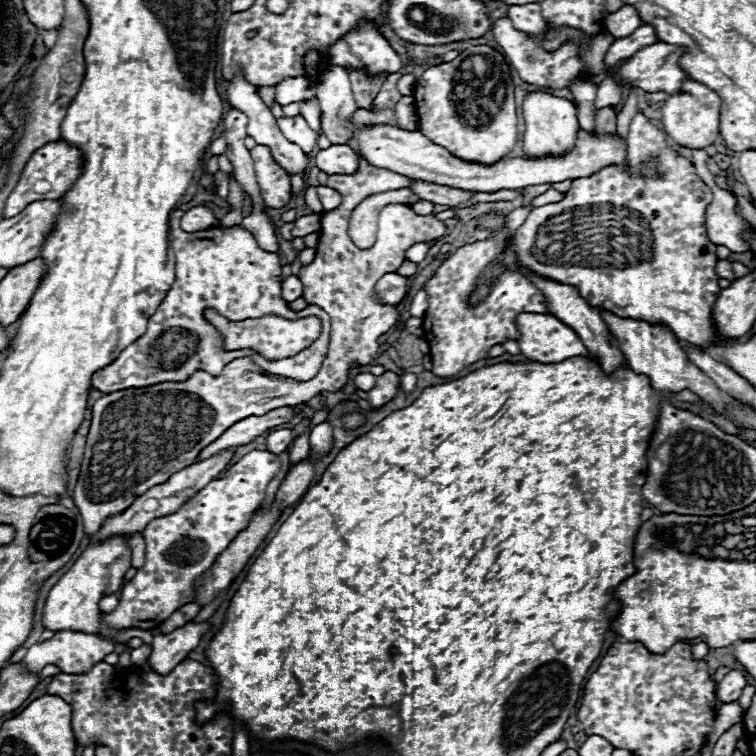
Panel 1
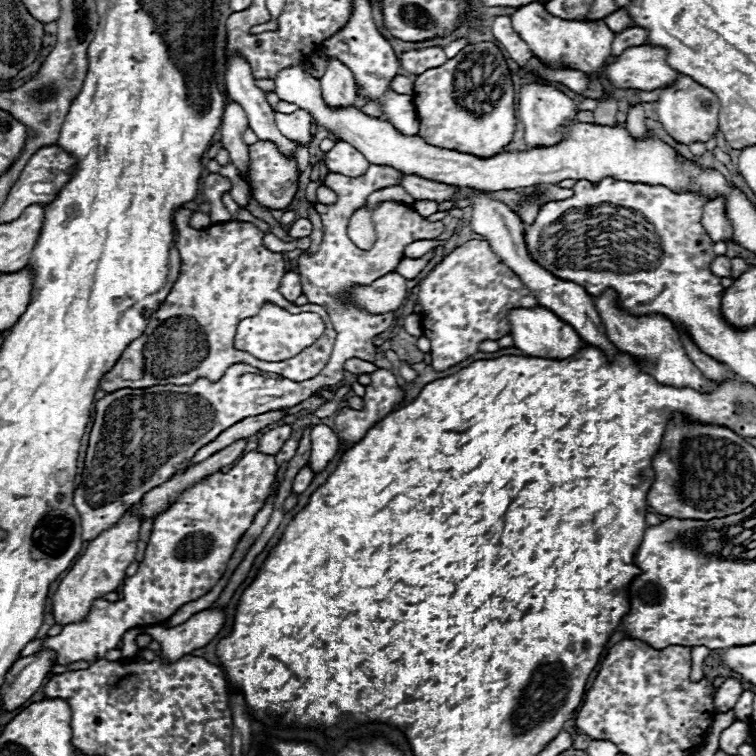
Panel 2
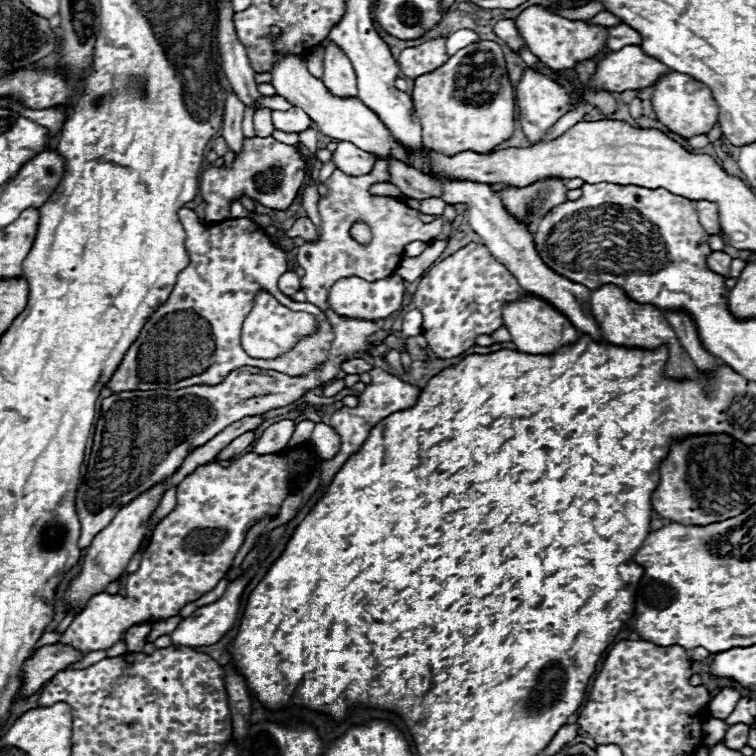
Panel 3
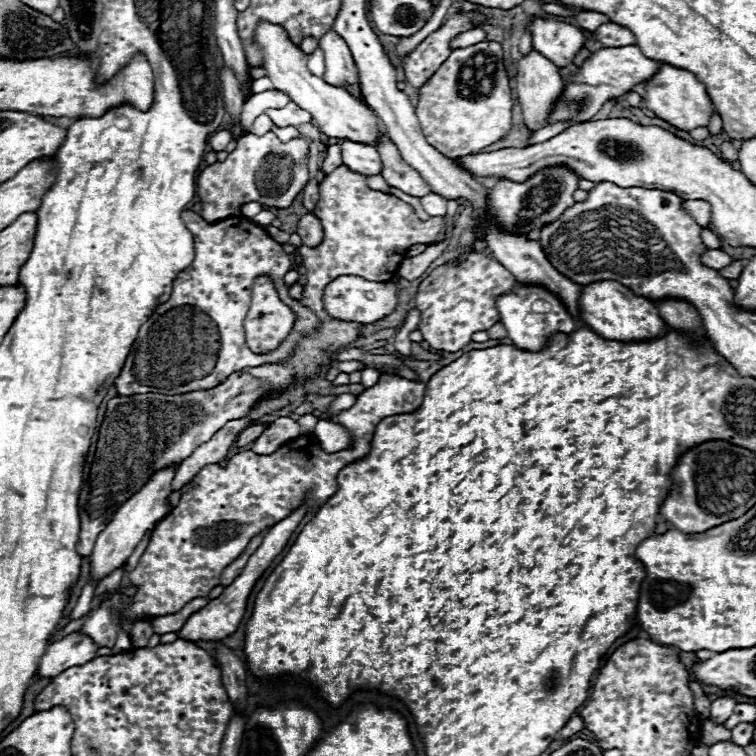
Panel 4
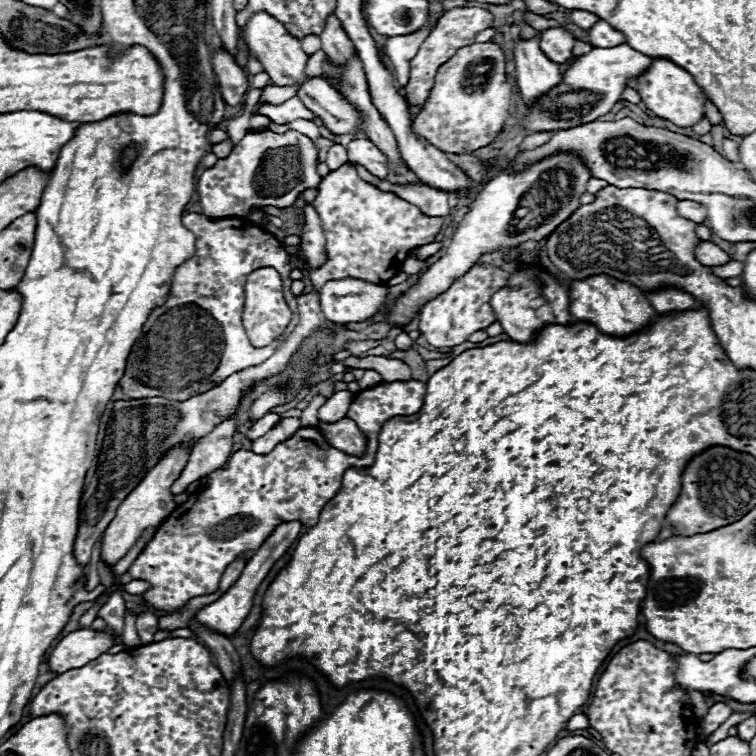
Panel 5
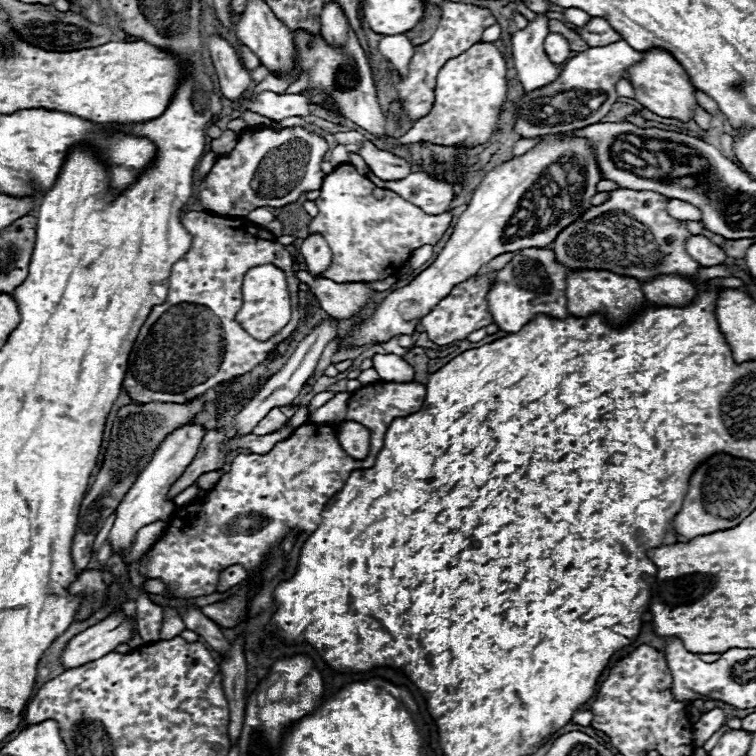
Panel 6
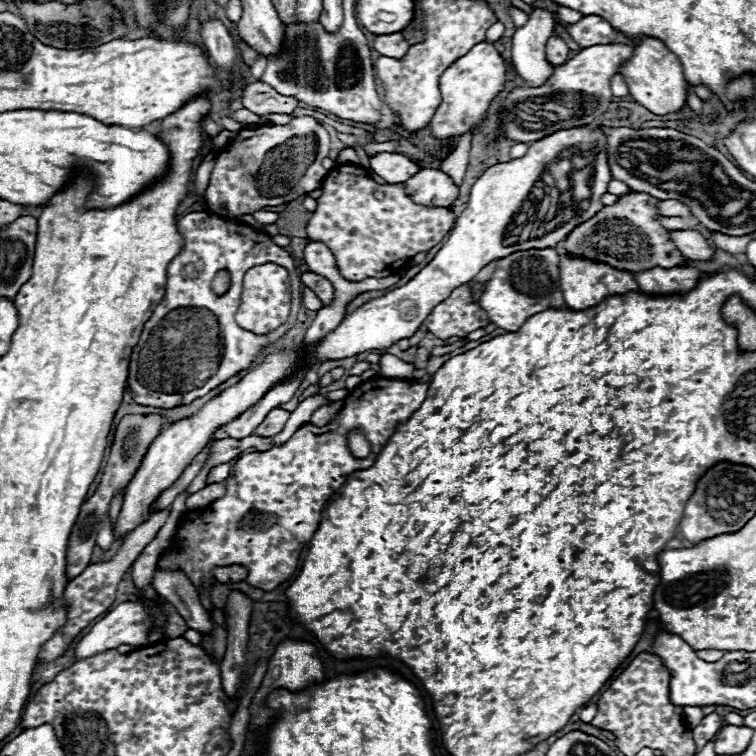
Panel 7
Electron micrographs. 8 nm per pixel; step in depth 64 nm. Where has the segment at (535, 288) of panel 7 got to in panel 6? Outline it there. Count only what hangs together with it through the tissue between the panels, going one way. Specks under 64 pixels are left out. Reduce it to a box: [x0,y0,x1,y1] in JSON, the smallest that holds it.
[486,248,568,334]

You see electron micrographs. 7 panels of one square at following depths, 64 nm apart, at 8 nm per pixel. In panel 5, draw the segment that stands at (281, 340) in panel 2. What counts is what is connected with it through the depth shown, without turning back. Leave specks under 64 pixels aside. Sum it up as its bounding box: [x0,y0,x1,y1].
[242,268,292,348]

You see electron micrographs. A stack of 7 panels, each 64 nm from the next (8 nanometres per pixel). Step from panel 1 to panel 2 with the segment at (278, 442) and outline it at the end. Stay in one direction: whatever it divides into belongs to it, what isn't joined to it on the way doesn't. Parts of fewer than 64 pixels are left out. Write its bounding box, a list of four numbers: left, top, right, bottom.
[258,424,290,454]

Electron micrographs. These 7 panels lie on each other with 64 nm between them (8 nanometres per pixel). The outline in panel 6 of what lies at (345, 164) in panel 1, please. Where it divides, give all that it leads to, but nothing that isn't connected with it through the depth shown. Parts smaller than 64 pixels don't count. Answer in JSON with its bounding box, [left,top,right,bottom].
[358,142,412,182]

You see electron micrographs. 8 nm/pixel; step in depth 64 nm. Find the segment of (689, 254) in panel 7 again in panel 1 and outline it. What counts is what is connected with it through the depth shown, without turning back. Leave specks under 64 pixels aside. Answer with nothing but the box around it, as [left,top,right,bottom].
[716,260,734,280]

